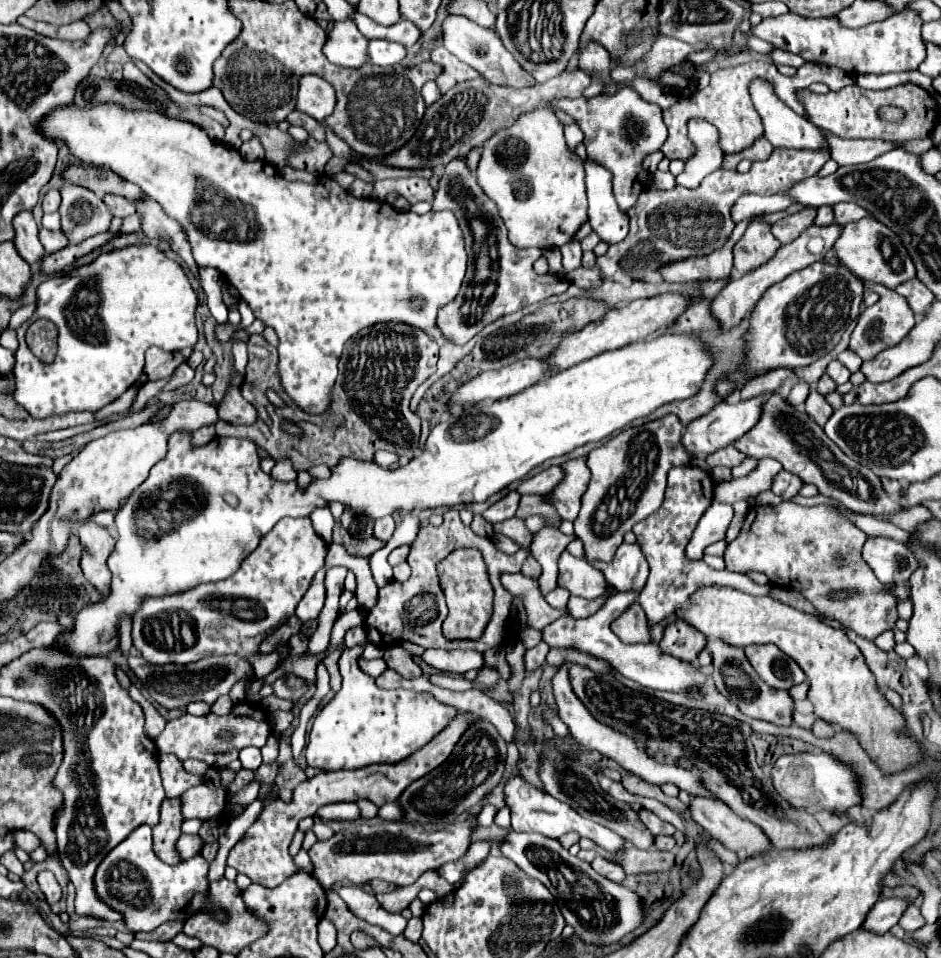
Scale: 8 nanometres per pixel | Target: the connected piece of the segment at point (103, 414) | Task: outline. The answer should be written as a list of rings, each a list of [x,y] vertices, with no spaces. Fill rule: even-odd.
[[[138,383],[138,385],[132,385],[124,395],[120,395],[114,403],[110,403],[110,405],[106,405],[106,407],[102,407],[100,411],[96,411],[96,421],[102,421],[102,419],[106,419],[106,417],[110,417],[110,415],[126,415],[126,413],[130,413],[130,407],[132,407],[132,403],[134,403],[134,399],[136,399],[136,395],[138,395],[138,389],[142,387],[144,383]]]

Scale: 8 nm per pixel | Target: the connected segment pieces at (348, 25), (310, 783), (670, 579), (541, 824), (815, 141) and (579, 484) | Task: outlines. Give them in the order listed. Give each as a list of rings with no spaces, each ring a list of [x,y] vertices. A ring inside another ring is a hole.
[[[340,21],[334,23],[334,29],[328,33],[322,53],[334,65],[360,67],[368,61],[366,47],[368,39],[356,29],[356,25],[352,21]]]
[[[460,713],[460,717],[456,717],[456,721],[452,721],[452,725],[448,729],[444,729],[444,733],[440,733],[440,737],[434,737],[418,753],[414,753],[412,757],[408,757],[400,763],[368,765],[368,767],[360,767],[354,771],[322,771],[322,773],[302,781],[300,785],[296,785],[292,789],[292,799],[288,803],[282,799],[274,799],[270,785],[262,785],[258,799],[264,803],[264,807],[262,807],[256,823],[252,823],[246,829],[246,833],[242,835],[242,839],[232,847],[232,851],[226,859],[226,865],[234,867],[238,873],[248,875],[252,879],[252,883],[258,883],[264,887],[280,885],[280,881],[284,881],[286,877],[296,873],[296,867],[288,853],[288,845],[294,837],[294,831],[298,829],[298,823],[304,817],[314,817],[320,807],[330,805],[330,803],[368,799],[380,807],[384,803],[396,801],[410,783],[428,775],[432,769],[436,769],[442,761],[448,759],[456,741],[460,739],[460,733],[464,733],[468,723],[474,719],[476,719],[476,715],[472,715],[472,713]]]
[[[676,467],[668,471],[668,487],[666,487],[666,499],[662,503],[662,509],[646,517],[644,521],[636,523],[632,527],[638,545],[642,547],[648,563],[650,563],[650,577],[644,585],[644,589],[638,595],[638,603],[642,605],[646,617],[648,617],[648,627],[654,627],[656,623],[664,621],[666,617],[674,615],[676,609],[686,609],[690,595],[708,585],[724,585],[724,587],[734,587],[738,591],[744,591],[748,595],[768,595],[770,585],[756,585],[750,581],[746,575],[732,573],[732,571],[714,571],[706,563],[696,561],[688,563],[684,561],[684,549],[692,537],[692,531],[708,505],[714,499],[714,483],[712,475],[698,467]]]
[[[518,775],[508,779],[508,783],[504,787],[504,795],[506,795],[506,803],[512,809],[512,827],[516,831],[526,831],[526,833],[534,831],[534,833],[540,833],[540,835],[546,835],[546,837],[552,837],[552,839],[558,839],[564,833],[576,831],[576,833],[580,833],[580,837],[592,839],[598,847],[602,847],[604,851],[608,851],[612,855],[618,855],[628,847],[626,841],[618,833],[612,833],[608,827],[604,829],[604,825],[598,825],[598,823],[594,823],[590,819],[584,819],[568,803],[562,803],[562,801],[554,799],[552,795],[532,787],[528,781],[520,779]]]
[[[756,79],[750,85],[750,95],[752,101],[764,121],[764,137],[774,145],[774,147],[784,147],[784,149],[810,149],[810,151],[830,151],[826,135],[822,133],[820,127],[816,127],[814,123],[810,123],[806,117],[796,115],[788,105],[784,105],[780,99],[774,97],[774,89],[772,85],[768,85],[766,81]]]
[[[584,457],[572,459],[572,461],[564,463],[562,467],[566,471],[566,477],[550,493],[550,501],[556,503],[556,509],[562,519],[576,521],[578,511],[580,511],[580,497],[584,495],[588,481],[590,481],[590,471],[584,463]]]

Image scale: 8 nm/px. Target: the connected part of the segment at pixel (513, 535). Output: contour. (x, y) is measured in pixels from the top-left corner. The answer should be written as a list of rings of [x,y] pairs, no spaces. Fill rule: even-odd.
[[[508,519],[504,523],[497,523],[493,525],[495,533],[503,533],[506,537],[510,537],[514,543],[518,543],[522,549],[528,549],[530,551],[530,545],[532,545],[532,533],[526,529],[524,521],[522,519]]]

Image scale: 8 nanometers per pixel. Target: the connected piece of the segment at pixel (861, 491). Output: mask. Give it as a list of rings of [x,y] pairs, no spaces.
[[[772,393],[768,395],[768,399],[764,397],[762,415],[758,423],[744,437],[734,441],[734,447],[754,459],[772,457],[780,461],[786,471],[802,477],[806,483],[814,483],[820,495],[834,497],[856,513],[900,511],[900,505],[896,505],[896,501],[892,501],[884,493],[880,479],[870,469],[848,459],[806,411],[790,405],[780,393]]]

